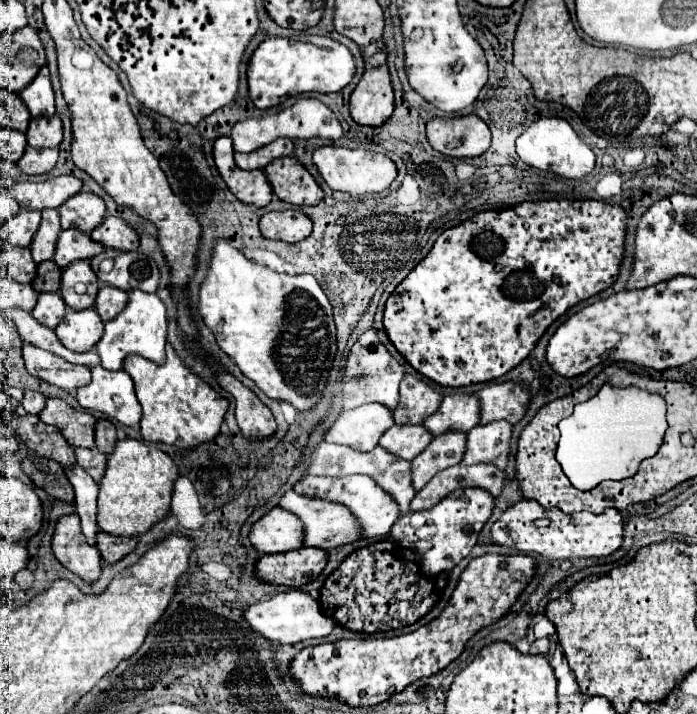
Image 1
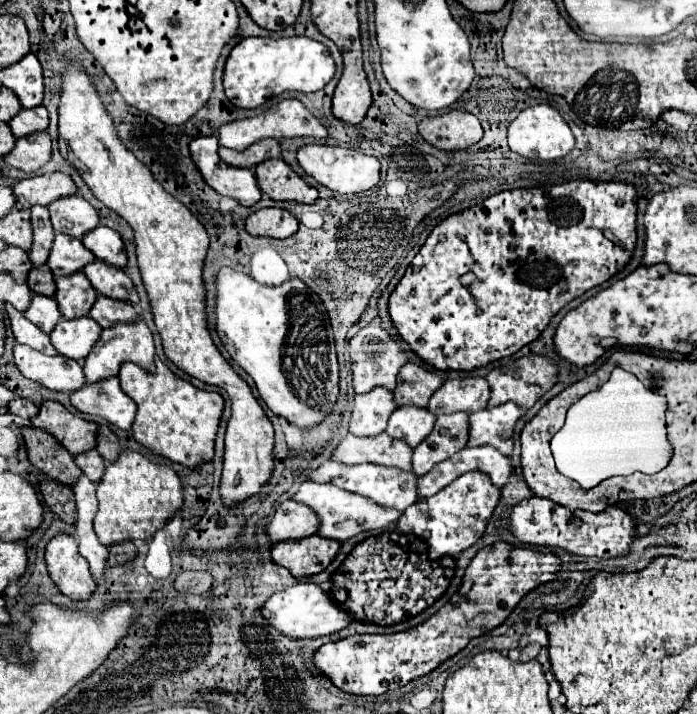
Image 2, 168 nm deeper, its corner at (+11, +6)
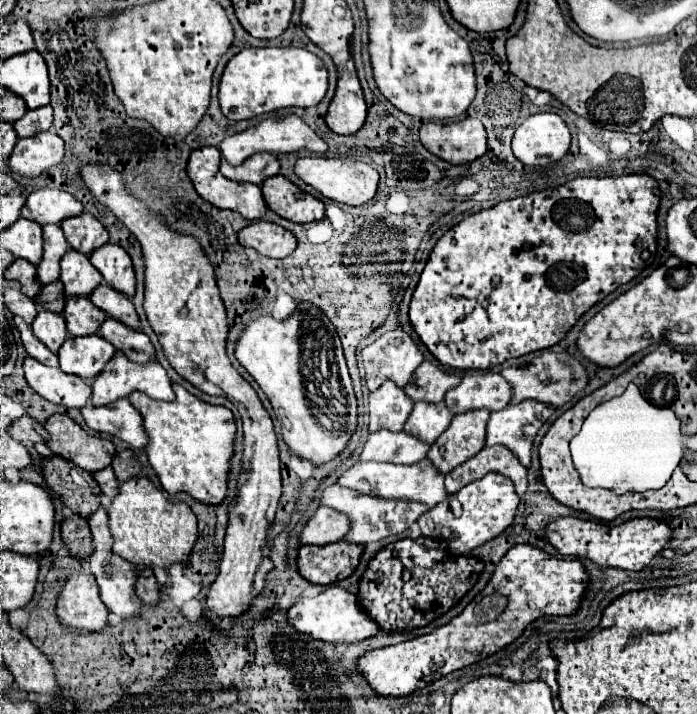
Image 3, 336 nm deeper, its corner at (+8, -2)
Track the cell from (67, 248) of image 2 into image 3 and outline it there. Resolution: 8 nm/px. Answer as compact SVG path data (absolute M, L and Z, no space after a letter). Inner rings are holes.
M70 249L64 255L60 267L60 281L64 283L64 291L68 297L88 297L100 285L100 273L96 271L96 267L92 267L90 257L84 253Z

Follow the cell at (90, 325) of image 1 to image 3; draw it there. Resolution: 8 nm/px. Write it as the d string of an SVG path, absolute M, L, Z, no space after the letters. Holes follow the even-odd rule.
M98 335L66 339L58 351L60 369L82 379L94 379L100 371L104 371L104 365L114 357L114 353L116 349Z

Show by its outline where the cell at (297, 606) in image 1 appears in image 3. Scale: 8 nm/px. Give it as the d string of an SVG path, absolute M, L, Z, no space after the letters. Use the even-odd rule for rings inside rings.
M328 587L324 593L320 593L314 599L300 599L290 611L288 611L288 621L296 627L300 633L308 633L316 639L328 641L328 643L356 643L374 637L380 627L368 617L364 609L360 609L358 597L344 587Z

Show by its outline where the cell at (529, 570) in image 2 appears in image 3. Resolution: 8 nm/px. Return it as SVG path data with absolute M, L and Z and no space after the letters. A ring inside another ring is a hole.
M516 545L508 551L508 555L504 555L504 561L500 561L496 565L496 575L492 575L488 587L448 625L438 627L432 633L416 637L412 641L404 641L400 645L374 649L358 659L358 667L362 671L362 677L368 675L368 683L372 683L372 689L376 689L376 693L380 693L384 697L410 695L416 689L422 689L452 671L458 671L466 665L472 665L480 659L486 659L488 655L508 647L524 633L524 629L532 621L536 621L542 615L574 615L580 607L580 601L582 601L588 585L590 585L590 577L580 561L558 559L538 547L532 547L532 545Z

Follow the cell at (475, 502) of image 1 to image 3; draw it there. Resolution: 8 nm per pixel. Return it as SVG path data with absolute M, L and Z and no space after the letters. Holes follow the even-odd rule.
M488 473L486 477L472 481L470 485L462 487L458 493L450 495L446 501L438 503L434 509L424 513L418 519L418 525L424 537L446 541L452 555L468 555L474 547L500 535L514 521L518 505L520 497L514 489L514 483L500 473ZM452 501L460 503L460 513L452 511Z

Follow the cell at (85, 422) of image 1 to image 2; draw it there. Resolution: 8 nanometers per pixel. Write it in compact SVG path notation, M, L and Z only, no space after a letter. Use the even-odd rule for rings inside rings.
M45 401L39 413L31 419L31 425L49 431L71 455L79 455L95 447L97 425L67 411L57 401Z

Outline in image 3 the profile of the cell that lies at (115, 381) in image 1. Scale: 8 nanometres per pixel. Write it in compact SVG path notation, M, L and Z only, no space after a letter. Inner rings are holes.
M118 399L108 407L84 407L82 415L86 425L94 431L114 435L136 449L144 449L148 445L142 415L128 399Z

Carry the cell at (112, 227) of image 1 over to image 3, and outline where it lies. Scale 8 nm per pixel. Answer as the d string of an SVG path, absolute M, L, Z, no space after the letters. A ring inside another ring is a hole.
M104 245L90 255L92 265L100 271L104 281L116 291L132 297L136 291L136 277L132 269L130 255L120 245Z

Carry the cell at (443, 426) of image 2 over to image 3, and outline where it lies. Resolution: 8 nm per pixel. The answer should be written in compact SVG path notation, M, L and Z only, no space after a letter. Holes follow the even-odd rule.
M488 409L456 415L450 427L432 443L428 459L432 459L442 473L450 473L454 467L474 457L486 445L488 417Z

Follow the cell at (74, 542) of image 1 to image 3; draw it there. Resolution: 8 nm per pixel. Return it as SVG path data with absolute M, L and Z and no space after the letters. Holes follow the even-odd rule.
M72 573L58 597L58 621L72 629L90 633L108 625L108 609L104 607L96 581L86 573Z

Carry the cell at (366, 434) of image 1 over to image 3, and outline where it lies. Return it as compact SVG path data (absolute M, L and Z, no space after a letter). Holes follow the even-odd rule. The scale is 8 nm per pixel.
M392 381L382 383L380 389L370 393L368 409L370 409L370 431L378 431L380 427L390 431L402 431L408 415L412 413L414 401Z

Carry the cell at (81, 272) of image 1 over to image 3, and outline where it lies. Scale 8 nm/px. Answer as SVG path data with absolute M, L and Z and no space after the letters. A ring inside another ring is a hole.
M68 297L64 319L70 335L86 337L86 335L96 335L96 331L108 319L108 315L104 315L104 311L94 307L88 297Z

